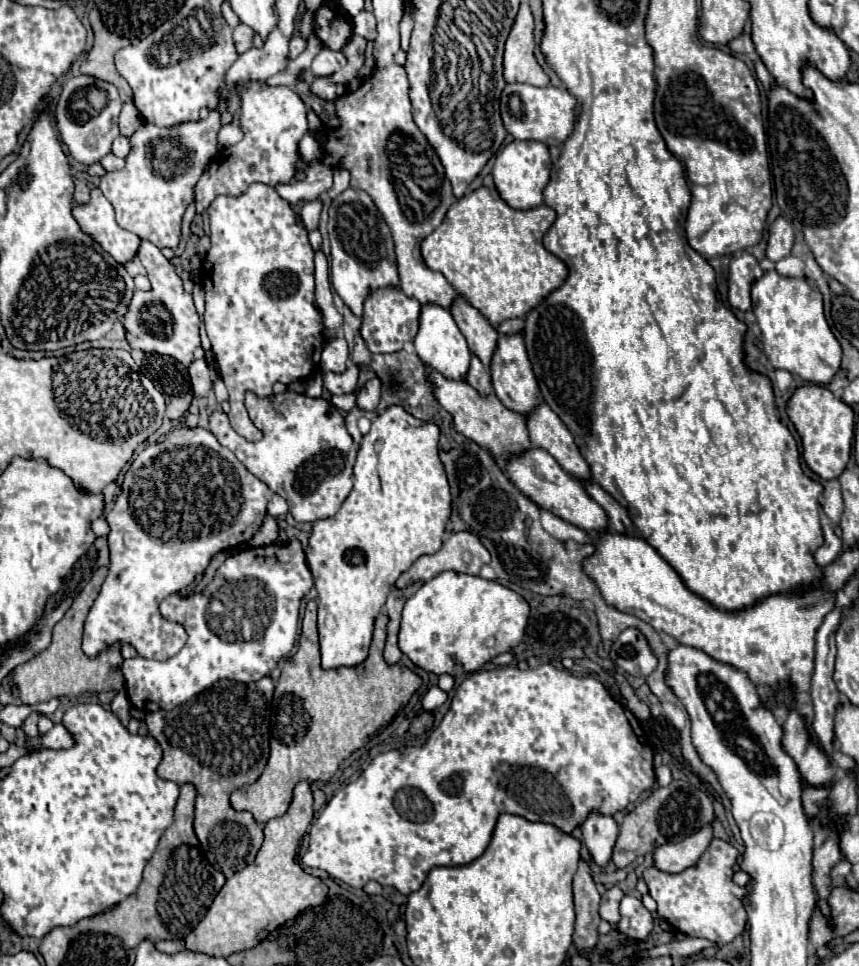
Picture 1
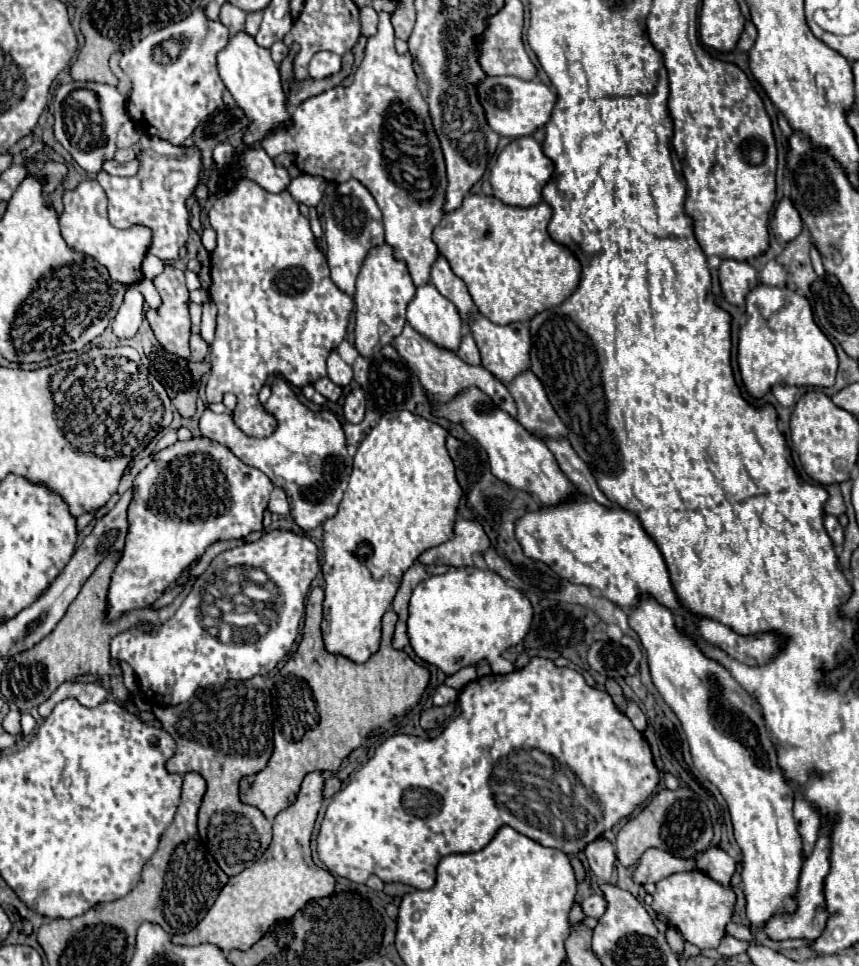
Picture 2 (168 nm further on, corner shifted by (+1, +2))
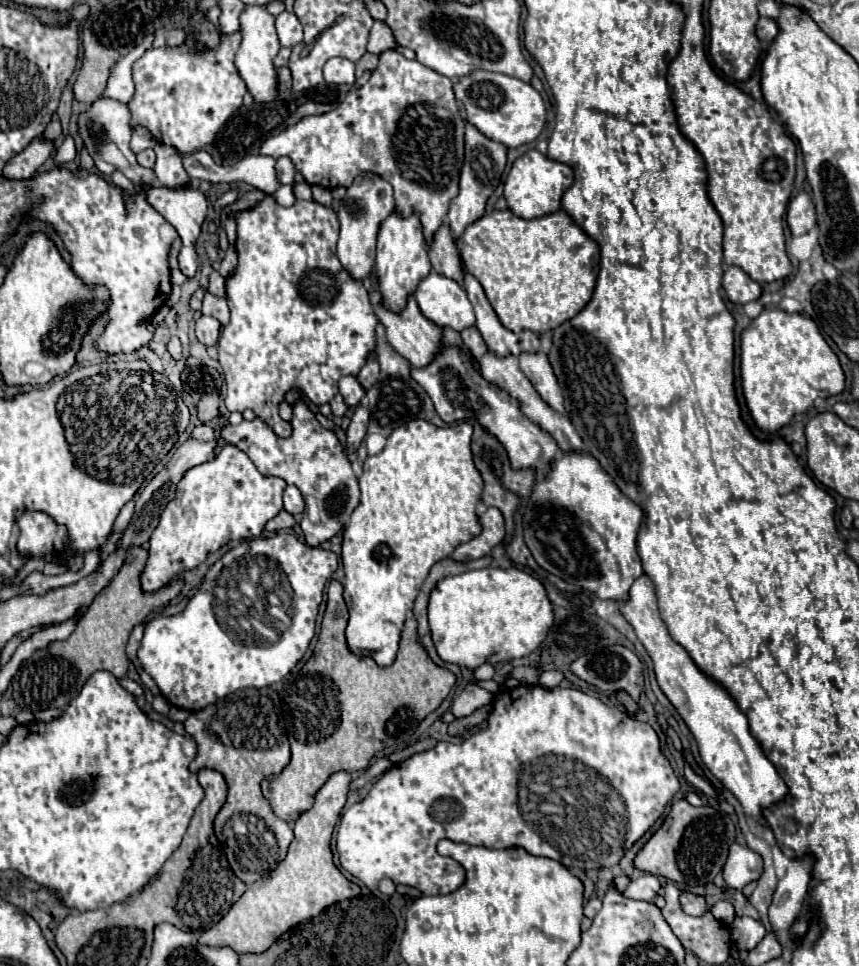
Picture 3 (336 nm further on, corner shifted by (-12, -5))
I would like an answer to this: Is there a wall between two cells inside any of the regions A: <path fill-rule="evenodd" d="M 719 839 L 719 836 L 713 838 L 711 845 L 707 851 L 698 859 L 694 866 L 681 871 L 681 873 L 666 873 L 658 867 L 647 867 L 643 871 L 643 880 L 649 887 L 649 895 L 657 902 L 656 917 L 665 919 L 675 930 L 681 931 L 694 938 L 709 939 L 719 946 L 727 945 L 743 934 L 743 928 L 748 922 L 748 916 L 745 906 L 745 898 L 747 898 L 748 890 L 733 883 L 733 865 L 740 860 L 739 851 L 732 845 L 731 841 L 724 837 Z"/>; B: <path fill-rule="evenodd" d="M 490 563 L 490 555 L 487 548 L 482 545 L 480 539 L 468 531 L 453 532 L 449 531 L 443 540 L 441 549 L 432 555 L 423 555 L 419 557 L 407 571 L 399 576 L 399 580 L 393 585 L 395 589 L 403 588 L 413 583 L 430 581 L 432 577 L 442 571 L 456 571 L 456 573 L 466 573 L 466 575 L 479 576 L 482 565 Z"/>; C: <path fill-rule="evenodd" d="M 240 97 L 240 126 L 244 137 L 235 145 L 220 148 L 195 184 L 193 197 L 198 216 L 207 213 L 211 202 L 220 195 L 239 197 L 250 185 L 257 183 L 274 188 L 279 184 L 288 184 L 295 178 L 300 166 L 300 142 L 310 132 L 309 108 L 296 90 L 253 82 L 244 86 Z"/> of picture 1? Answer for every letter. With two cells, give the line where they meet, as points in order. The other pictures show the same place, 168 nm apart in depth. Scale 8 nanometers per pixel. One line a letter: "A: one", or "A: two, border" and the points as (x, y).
A: one
B: one
C: one

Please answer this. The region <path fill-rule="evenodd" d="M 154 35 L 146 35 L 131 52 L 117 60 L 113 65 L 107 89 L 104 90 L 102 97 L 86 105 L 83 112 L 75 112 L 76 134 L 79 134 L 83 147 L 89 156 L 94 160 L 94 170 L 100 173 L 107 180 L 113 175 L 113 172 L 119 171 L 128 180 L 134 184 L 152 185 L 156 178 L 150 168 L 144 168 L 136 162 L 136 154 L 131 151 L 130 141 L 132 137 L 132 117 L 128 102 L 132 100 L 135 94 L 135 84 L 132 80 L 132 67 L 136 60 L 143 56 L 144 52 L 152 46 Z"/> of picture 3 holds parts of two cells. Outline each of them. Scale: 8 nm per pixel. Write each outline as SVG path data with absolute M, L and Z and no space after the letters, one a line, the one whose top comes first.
M146 35L131 52L117 60L102 97L114 98L124 104L132 100L135 94L135 84L132 80L133 64L152 46L153 38L154 35Z
M100 97L90 105L81 108L83 112L75 112L76 134L79 134L83 147L94 160L94 170L107 180L113 172L119 171L134 184L152 185L156 178L150 168L144 168L136 162L136 154L131 151L132 117L128 104L114 98Z

